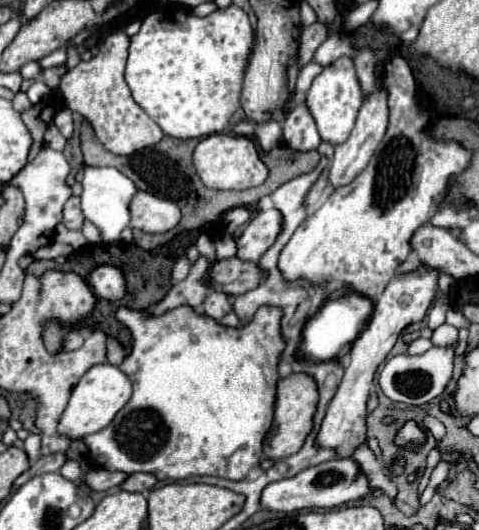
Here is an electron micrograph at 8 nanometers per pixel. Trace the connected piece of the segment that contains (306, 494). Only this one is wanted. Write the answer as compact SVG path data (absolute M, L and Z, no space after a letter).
M332 459L328 463L308 467L298 475L282 481L274 481L264 487L260 495L260 507L268 511L302 511L302 509L332 509L348 501L362 499L364 495L372 493L368 487L368 479L358 471L358 465L352 459Z

